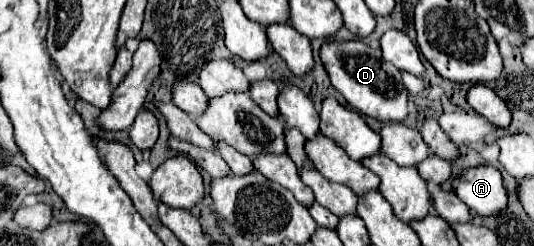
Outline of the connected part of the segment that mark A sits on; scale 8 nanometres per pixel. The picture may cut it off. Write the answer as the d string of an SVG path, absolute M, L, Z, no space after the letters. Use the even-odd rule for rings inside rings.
M477 166L477 168L469 168L461 178L453 180L453 190L457 192L457 196L469 206L469 210L473 210L479 216L495 216L499 214L503 208L507 208L509 198L507 198L507 188L503 184L501 172L493 166Z

